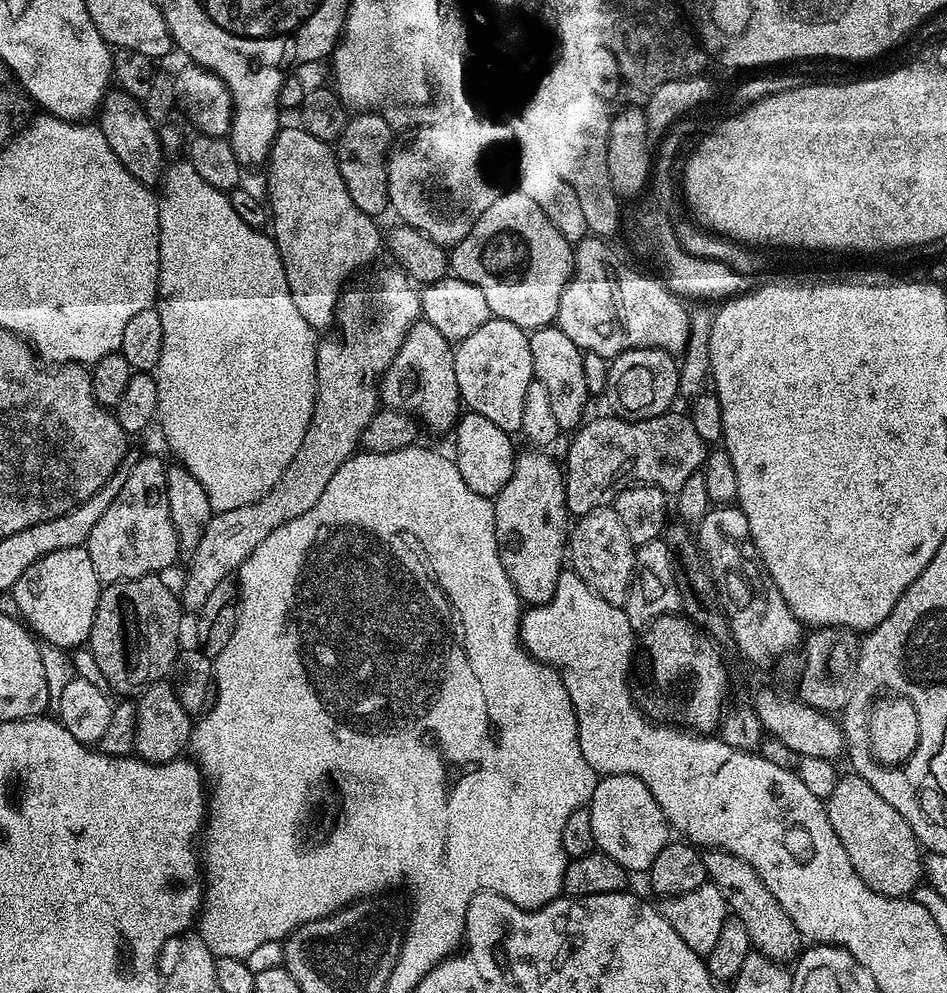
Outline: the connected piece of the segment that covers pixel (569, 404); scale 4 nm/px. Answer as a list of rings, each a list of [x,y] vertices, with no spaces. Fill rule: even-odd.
[[[555,326],[535,329],[529,335],[532,374],[535,380],[546,386],[550,398],[551,411],[561,430],[575,430],[585,419],[584,411],[588,408],[590,393],[586,386],[586,373],[582,362],[584,353],[562,330]]]

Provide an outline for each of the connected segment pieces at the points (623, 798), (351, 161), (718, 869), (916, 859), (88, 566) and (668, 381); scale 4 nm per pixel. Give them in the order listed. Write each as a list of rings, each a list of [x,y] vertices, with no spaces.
[[[626,774],[600,776],[592,799],[588,801],[586,807],[590,814],[590,826],[594,826],[596,848],[610,858],[614,858],[614,862],[618,862],[630,874],[647,873],[654,858],[658,858],[658,850],[662,850],[670,843],[670,836],[668,836],[670,825],[668,819],[662,814],[662,806],[654,802],[654,794],[650,794],[646,782],[642,782],[636,776]]]
[[[361,111],[345,123],[342,134],[334,141],[334,151],[338,162],[338,174],[342,174],[342,182],[346,182],[346,190],[350,198],[354,198],[354,206],[362,210],[362,214],[380,218],[389,211],[388,202],[388,154],[394,147],[394,129],[386,118],[376,112]]]
[[[709,848],[703,853],[703,857],[710,883],[722,890],[722,898],[728,900],[731,915],[742,918],[750,933],[753,949],[777,962],[795,961],[802,951],[801,934],[794,922],[790,922],[786,910],[782,910],[778,898],[774,898],[774,894],[766,890],[766,882],[758,878],[758,870],[754,870],[750,862],[742,862],[742,858],[721,848]]]
[[[847,775],[839,777],[833,793],[826,799],[830,826],[834,826],[838,842],[842,842],[854,870],[870,890],[883,896],[911,897],[924,880],[920,841],[914,830],[910,830],[906,818],[902,818],[902,814],[866,782],[866,778]]]
[[[87,547],[67,548],[54,550],[52,554],[46,554],[46,558],[38,558],[38,562],[18,578],[11,594],[23,623],[41,641],[61,649],[76,650],[88,643],[101,587]]]
[[[632,348],[630,351],[624,351],[611,359],[607,384],[606,397],[608,396],[614,406],[613,411],[623,419],[645,420],[646,418],[664,415],[675,405],[673,402],[680,392],[679,363],[675,355],[670,352],[658,350],[657,348]]]

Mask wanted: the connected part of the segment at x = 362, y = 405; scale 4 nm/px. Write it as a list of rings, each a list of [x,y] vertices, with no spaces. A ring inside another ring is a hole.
[[[380,268],[377,272],[369,271],[369,276],[361,275],[360,284],[345,287],[340,293],[340,301],[336,304],[336,318],[334,331],[319,341],[316,345],[316,405],[314,414],[310,418],[310,426],[306,430],[306,438],[302,438],[302,446],[298,446],[298,454],[286,466],[282,478],[278,478],[276,485],[258,502],[252,502],[250,506],[238,506],[238,510],[226,510],[213,515],[211,522],[206,526],[202,534],[202,542],[198,542],[196,549],[190,553],[192,560],[188,564],[188,573],[184,576],[184,589],[179,589],[178,595],[183,607],[199,613],[202,606],[206,606],[206,598],[218,586],[218,582],[235,577],[240,567],[286,522],[306,514],[322,494],[326,494],[326,486],[330,486],[330,478],[340,472],[340,467],[345,462],[357,455],[361,447],[360,439],[362,430],[370,426],[370,418],[381,407],[382,401],[378,391],[378,385],[384,372],[394,362],[402,342],[408,337],[412,325],[417,323],[422,316],[422,292],[413,281],[408,279],[399,268]]]

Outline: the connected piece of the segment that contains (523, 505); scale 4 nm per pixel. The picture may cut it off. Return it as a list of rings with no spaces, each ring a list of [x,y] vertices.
[[[544,450],[528,451],[517,455],[510,482],[494,497],[494,522],[502,566],[521,601],[535,606],[554,598],[560,573],[565,571],[570,532],[564,523],[570,513],[561,465]]]

